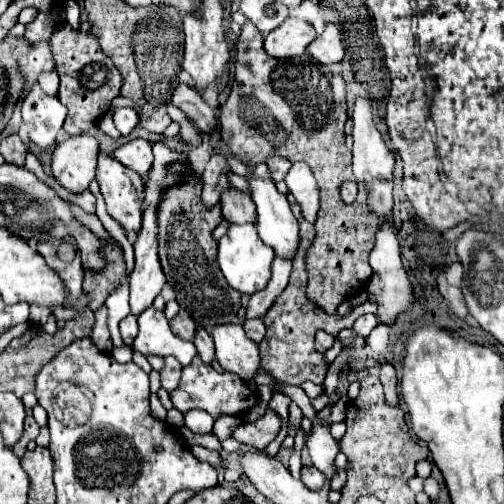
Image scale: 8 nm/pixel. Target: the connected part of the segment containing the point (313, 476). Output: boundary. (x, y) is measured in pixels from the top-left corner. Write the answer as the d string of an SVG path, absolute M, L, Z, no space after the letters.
M302 467L302 481L310 491L318 491L318 487L324 487L326 477L316 467Z

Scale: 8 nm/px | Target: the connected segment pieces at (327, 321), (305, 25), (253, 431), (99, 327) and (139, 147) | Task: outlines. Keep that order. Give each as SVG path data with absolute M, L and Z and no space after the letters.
M295 202L291 205L291 210L299 222L299 230L301 240L296 251L296 257L292 261L292 275L290 281L286 285L286 289L278 295L276 303L272 303L272 307L268 309L268 313L264 315L264 323L266 323L266 337L264 341L259 343L260 350L260 367L264 371L268 371L274 379L290 383L290 385L300 385L304 381L312 381L316 385L324 383L326 371L328 371L328 363L324 359L324 353L316 351L314 345L314 333L318 329L324 329L328 333L340 333L344 327L352 327L354 317L360 317L362 313L374 313L374 307L370 303L364 303L360 307L356 307L356 311L352 311L350 315L328 315L328 313L318 313L316 307L312 307L308 303L308 297L304 293L304 285L306 285L306 271L304 271L304 251L310 247L315 237L314 224L308 223L301 214L300 205Z
M288 17L280 27L264 37L264 49L276 59L302 55L308 43L316 37L314 27L304 19Z
M268 409L260 419L236 425L232 429L232 437L244 445L264 449L276 437L278 429L280 429L280 419L274 411Z
M100 307L96 313L94 313L94 327L90 331L90 339L92 343L104 351L104 353L110 353L112 351L112 341L110 341L110 335L108 335L108 329L106 329L106 307Z
M140 137L116 147L112 157L116 157L116 161L120 161L128 169L140 173L142 177L148 173L148 169L152 167L152 159L154 159L150 143L146 139L140 139Z

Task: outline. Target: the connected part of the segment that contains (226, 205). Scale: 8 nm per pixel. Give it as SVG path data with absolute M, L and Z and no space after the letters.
M226 187L222 191L220 207L228 223L248 223L256 219L256 207L252 199L244 191L238 191L236 187Z

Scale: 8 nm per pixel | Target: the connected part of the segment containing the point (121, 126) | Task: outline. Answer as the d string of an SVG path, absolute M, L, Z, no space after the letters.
M118 107L118 109L112 109L112 115L114 115L114 125L116 129L126 137L130 135L130 131L138 125L138 115L134 109L130 107Z

